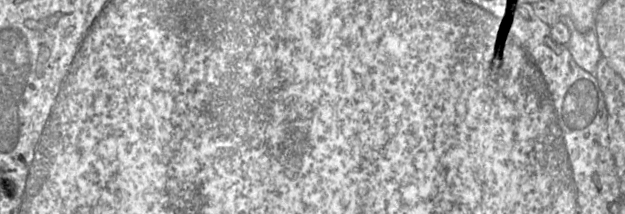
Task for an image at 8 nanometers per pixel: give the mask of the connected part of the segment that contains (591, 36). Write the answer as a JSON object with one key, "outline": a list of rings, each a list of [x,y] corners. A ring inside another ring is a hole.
{"outline":[[[560,16],[559,21],[563,22],[571,33],[567,49],[575,62],[585,71],[595,74],[602,54],[594,29],[580,32],[574,21],[568,16]]]}

